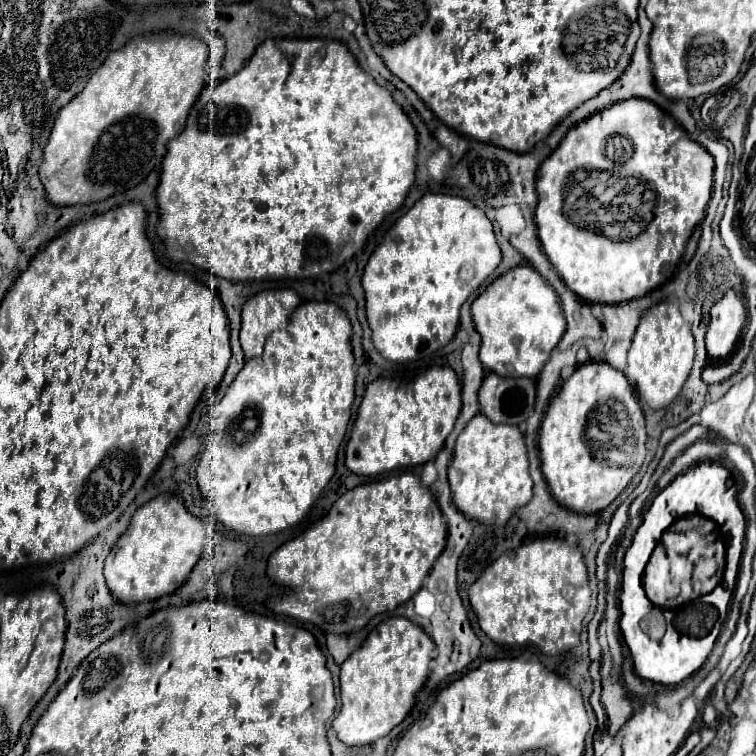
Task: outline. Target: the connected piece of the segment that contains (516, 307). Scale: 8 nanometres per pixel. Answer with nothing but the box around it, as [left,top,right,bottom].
[472,266,564,380]

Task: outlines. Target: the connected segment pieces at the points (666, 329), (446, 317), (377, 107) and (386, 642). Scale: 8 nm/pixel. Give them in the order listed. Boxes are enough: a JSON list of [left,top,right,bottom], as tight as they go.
[[626,302,694,410],[362,194,502,362],[156,38,416,282],[332,616,434,746]]

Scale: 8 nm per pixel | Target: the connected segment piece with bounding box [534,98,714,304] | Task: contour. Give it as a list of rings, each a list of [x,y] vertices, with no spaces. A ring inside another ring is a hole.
[[[628,98],[624,102],[616,102],[592,114],[578,126],[570,128],[568,134],[562,138],[560,146],[540,164],[536,180],[538,208],[534,212],[540,244],[560,278],[564,278],[564,284],[586,302],[620,304],[632,298],[646,296],[650,290],[670,280],[676,272],[676,266],[686,248],[686,240],[690,238],[696,224],[704,218],[712,194],[712,170],[714,160],[710,152],[698,142],[690,140],[688,132],[654,102],[644,98]],[[580,168],[598,172],[608,170],[612,174],[632,174],[632,178],[652,186],[656,190],[656,210],[652,210],[648,226],[638,236],[624,240],[612,240],[600,234],[592,234],[592,230],[580,230],[578,226],[572,226],[572,222],[568,222],[564,214],[560,214],[560,206],[564,206],[564,190],[560,190],[560,186],[564,186],[564,182],[568,182],[568,176]]]

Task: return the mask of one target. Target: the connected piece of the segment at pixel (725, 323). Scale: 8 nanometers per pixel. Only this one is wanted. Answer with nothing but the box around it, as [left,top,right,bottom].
[706,292,746,360]

